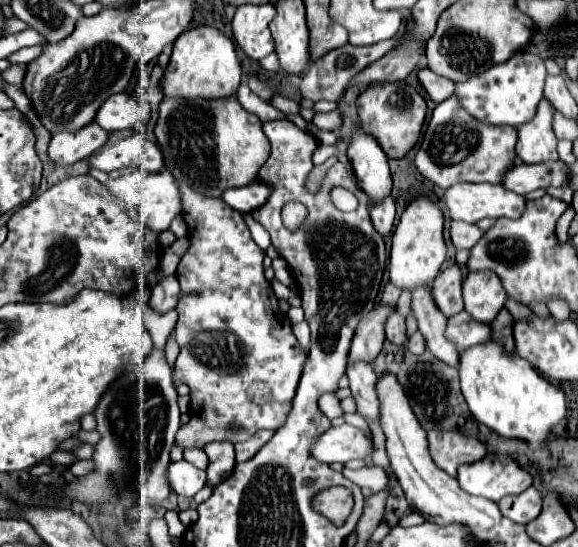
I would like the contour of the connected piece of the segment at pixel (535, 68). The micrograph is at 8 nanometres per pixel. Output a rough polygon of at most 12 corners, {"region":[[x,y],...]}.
{"region":[[514,54],[456,84],[484,124],[518,128],[534,118],[544,60]]}

